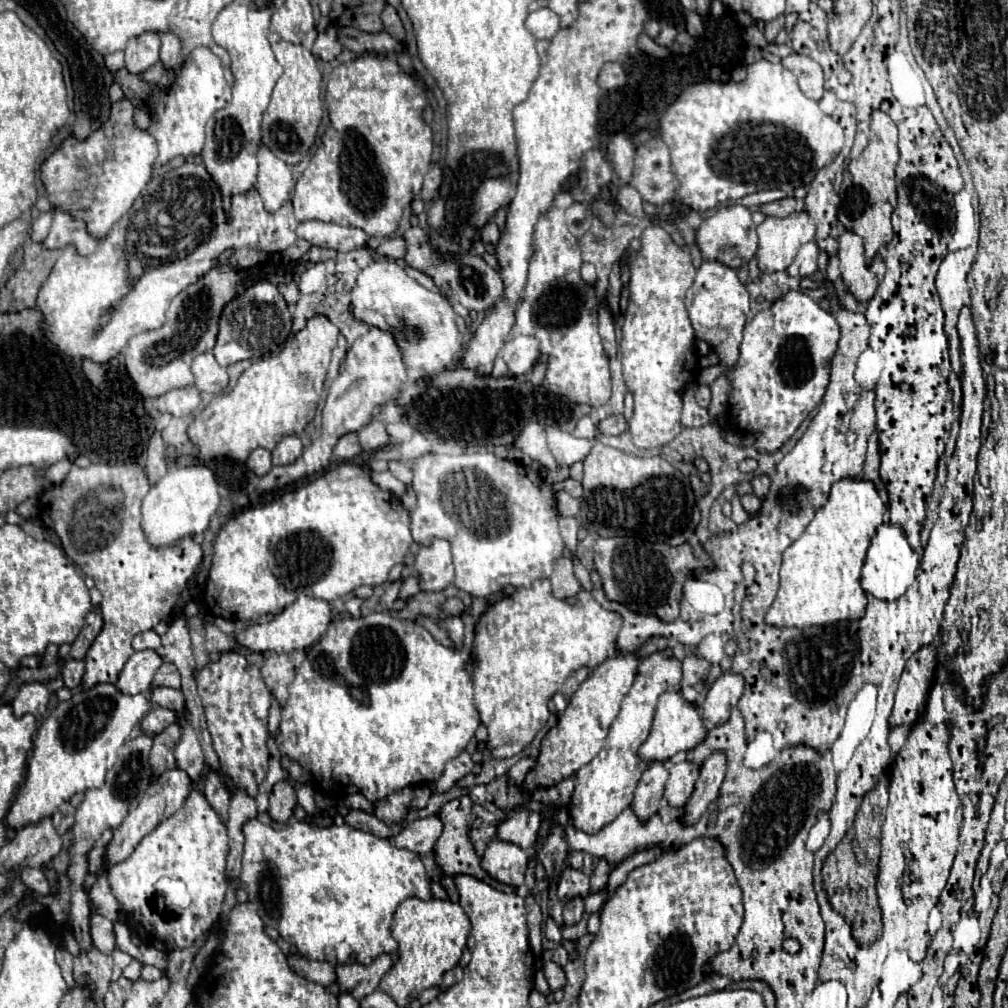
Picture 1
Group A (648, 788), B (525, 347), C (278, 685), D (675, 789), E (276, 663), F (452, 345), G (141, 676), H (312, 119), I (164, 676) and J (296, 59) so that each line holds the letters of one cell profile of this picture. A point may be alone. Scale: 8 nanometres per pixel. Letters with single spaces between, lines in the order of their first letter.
A
B
C E
D
F
G
H J
I

